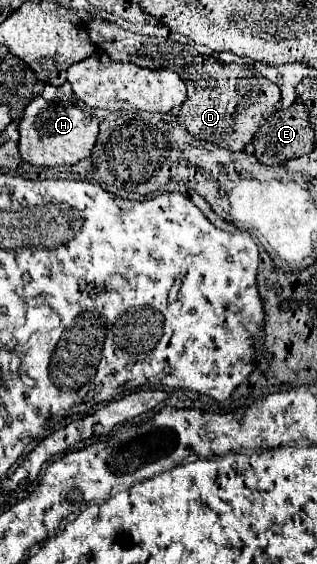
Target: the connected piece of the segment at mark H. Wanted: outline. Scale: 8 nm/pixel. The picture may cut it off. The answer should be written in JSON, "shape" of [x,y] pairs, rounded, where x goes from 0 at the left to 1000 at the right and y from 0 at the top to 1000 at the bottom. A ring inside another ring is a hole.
{"shape":[[[110,172],[73,200],[60,239],[60,271],[73,285],[148,296],[237,293],[287,275],[312,239],[312,211],[262,200],[237,183],[142,179],[136,172]]]}

